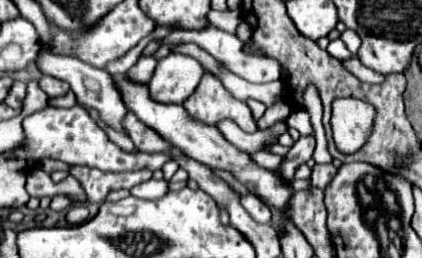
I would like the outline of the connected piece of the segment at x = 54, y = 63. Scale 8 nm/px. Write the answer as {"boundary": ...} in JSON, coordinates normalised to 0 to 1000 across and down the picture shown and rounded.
{"boundary":[[[123,205],[95,213],[95,229],[85,236],[85,252],[90,252],[90,267],[95,267],[100,283],[123,291],[123,298],[133,298],[133,306],[142,306],[142,314],[156,314],[156,322],[166,329],[166,345],[180,360],[185,399],[227,422],[232,446],[237,446],[237,461],[242,461],[256,492],[265,492],[265,500],[280,508],[280,516],[303,523],[299,500],[294,500],[294,484],[289,484],[289,469],[294,469],[299,446],[303,446],[303,415],[294,407],[289,360],[284,360],[284,345],[280,345],[280,329],[275,329],[275,314],[270,314],[270,298],[265,298],[256,275],[227,267],[227,260],[218,260],[218,252],[204,252],[204,244],[194,244],[194,236],[175,229],[175,221],[147,221],[147,213],[123,213]]]}

